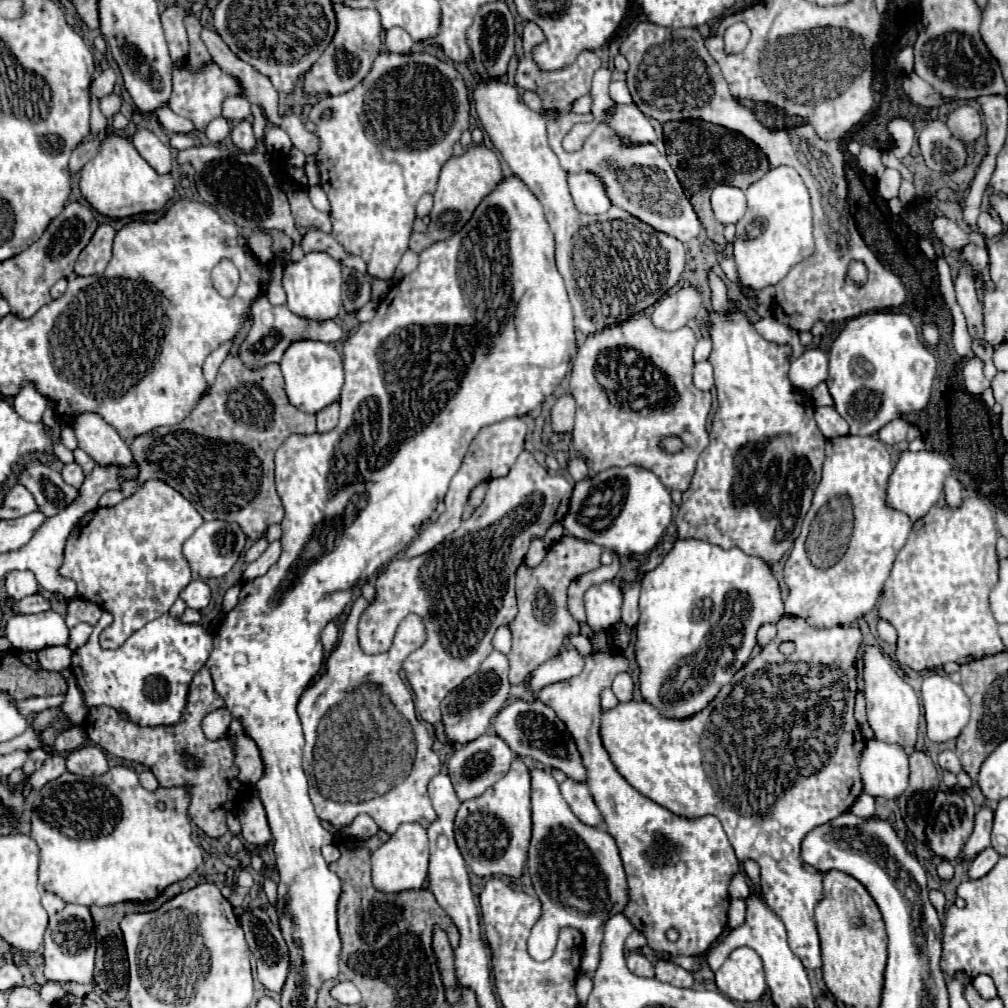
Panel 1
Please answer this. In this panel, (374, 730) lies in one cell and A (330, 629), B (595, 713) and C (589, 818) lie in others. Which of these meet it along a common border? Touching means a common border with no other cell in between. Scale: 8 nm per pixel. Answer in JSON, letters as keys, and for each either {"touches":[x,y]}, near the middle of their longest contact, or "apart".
{"A":{"touches":[337,641]},"B":"apart","C":"apart"}

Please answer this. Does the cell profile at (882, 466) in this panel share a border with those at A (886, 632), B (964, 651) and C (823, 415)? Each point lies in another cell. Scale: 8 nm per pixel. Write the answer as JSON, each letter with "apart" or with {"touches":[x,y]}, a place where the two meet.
{"A":{"touches":[877,637]},"B":{"touches":[892,565]},"C":{"touches":[837,436]}}

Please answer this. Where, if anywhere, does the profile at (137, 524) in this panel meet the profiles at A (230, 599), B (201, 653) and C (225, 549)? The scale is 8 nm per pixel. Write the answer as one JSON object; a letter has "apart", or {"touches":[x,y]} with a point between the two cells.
{"A":"apart","B":{"touches":[128,637]},"C":{"touches":[183,554]}}

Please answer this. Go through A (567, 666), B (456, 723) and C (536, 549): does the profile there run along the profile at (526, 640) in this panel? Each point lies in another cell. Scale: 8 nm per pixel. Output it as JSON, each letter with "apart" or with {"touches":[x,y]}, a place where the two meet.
{"A":{"touches":[547,660]},"B":{"touches":[508,670]},"C":{"touches":[536,565]}}

